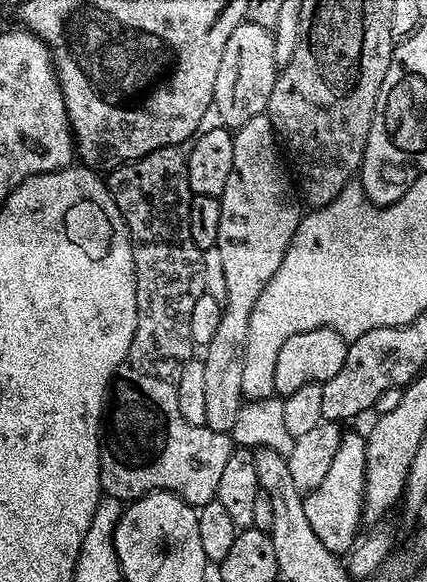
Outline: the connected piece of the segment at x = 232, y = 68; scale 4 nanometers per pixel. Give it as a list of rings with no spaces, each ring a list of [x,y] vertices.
[[[250,22],[239,24],[237,30],[229,34],[229,42],[225,42],[225,50],[221,54],[217,82],[213,85],[214,104],[221,114],[221,122],[228,129],[245,126],[249,118],[266,113],[269,94],[273,94],[275,78],[281,71],[277,66],[277,58],[273,58],[274,45],[275,34],[272,29]]]

